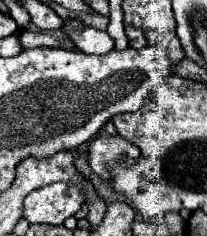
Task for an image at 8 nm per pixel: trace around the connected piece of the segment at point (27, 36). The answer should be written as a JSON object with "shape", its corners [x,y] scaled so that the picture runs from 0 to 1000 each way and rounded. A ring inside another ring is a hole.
{"shape":[[[101,127],[82,144],[82,161],[101,169],[111,203],[179,203],[179,195],[304,195],[304,203],[333,203],[333,212],[362,212],[362,195],[343,178],[304,178],[304,169],[275,169],[256,153],[227,153],[208,136],[159,136],[159,127]]]}

